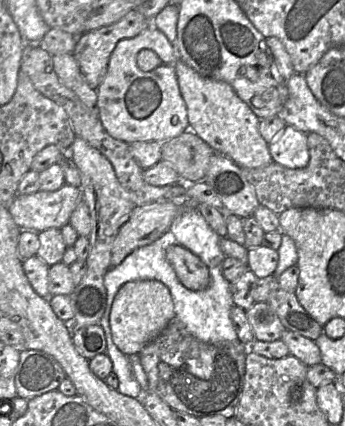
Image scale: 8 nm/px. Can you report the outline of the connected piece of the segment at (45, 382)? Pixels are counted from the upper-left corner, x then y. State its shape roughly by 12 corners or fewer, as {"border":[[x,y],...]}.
{"border":[[21,350],[17,396],[30,400],[66,379],[58,361],[40,350]]}

